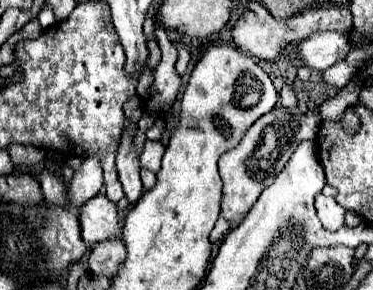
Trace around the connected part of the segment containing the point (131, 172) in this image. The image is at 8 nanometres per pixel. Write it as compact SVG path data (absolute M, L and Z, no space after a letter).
M123 137L119 151L117 151L117 173L119 181L123 185L125 197L131 205L137 203L137 199L143 195L143 185L139 179L139 157L133 149L133 137Z

